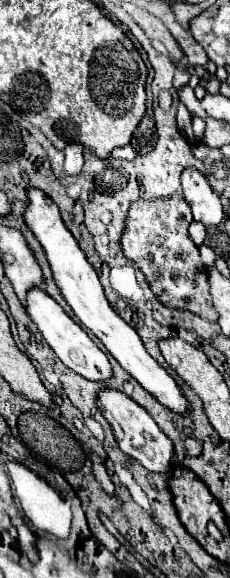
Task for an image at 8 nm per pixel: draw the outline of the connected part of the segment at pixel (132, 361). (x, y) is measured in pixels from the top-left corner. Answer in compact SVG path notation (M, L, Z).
M29 189L29 205L25 209L25 221L31 227L31 231L35 233L35 237L39 239L39 243L45 249L47 261L51 265L53 277L65 297L65 301L71 305L75 317L107 347L107 351L117 359L117 363L147 391L151 393L165 409L177 413L177 415L185 415L189 411L189 401L185 399L181 387L177 385L177 381L147 353L141 337L137 335L137 331L127 325L117 311L109 305L103 287L99 283L97 271L93 269L93 265L87 261L85 253L81 251L79 243L75 241L75 237L71 235L71 231L65 227L57 205L39 189Z

